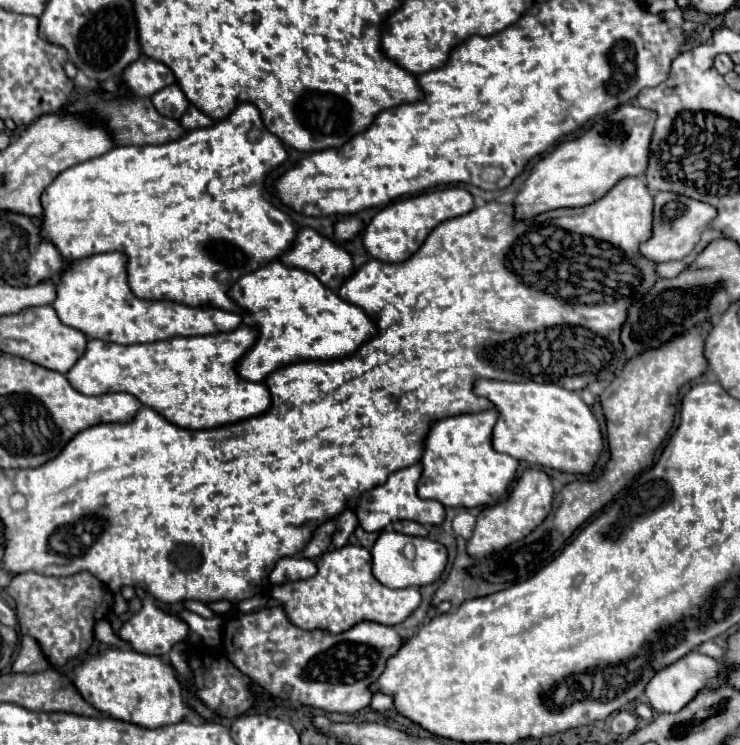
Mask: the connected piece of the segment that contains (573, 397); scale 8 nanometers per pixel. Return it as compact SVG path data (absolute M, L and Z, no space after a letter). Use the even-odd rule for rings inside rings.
M478 379L474 385L474 393L490 399L500 413L492 433L492 443L496 451L506 453L518 461L526 461L530 465L540 465L546 469L556 469L572 475L590 475L594 471L594 465L600 453L604 451L604 439L596 417L576 391L568 391L556 383L534 383L534 381L508 383L508 381Z

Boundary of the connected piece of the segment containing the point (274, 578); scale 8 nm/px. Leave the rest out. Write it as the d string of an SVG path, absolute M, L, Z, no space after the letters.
M284 557L270 573L270 583L280 585L284 581L298 581L316 575L316 563L306 557Z

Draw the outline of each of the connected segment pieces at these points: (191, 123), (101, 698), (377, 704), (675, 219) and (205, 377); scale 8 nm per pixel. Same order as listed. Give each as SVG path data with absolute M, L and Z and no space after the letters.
M190 105L190 107L186 109L186 113L184 113L184 117L180 119L180 123L182 123L182 127L184 127L186 131L192 131L192 129L208 127L208 125L212 125L214 121L212 121L206 113L202 113L198 107Z
M110 647L76 665L72 673L72 685L82 699L108 717L156 729L178 723L186 717L186 713L192 713L192 709L184 703L182 685L174 667L160 657L142 655L129 647Z
M378 693L378 695L374 695L372 697L372 701L370 701L370 705L368 705L372 711L378 711L378 713L384 713L384 711L388 711L388 709L392 709L392 697L390 695L382 695L382 693Z
M658 191L654 195L654 235L640 245L640 253L654 263L684 259L688 253L692 253L694 245L700 241L702 231L714 221L714 217L716 209L708 203L692 201L692 197L684 197L678 193Z
M240 325L228 333L204 335L204 337L172 337L156 343L136 343L136 345L118 345L106 341L88 341L86 353L78 359L78 363L66 373L68 381L74 389L84 395L104 395L104 393L130 393L138 397L138 401L160 415L164 415L170 423L184 429L214 429L220 425L230 425L232 421L242 421L248 417L258 417L268 411L272 405L272 397L264 383L252 383L242 379L236 373L236 363L252 345L256 343L256 329L250 325Z

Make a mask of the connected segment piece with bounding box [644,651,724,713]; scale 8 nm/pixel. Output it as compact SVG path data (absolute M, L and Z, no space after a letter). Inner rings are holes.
M698 651L688 653L688 657L682 657L680 661L660 669L660 673L656 673L656 677L652 677L652 681L646 685L644 695L650 701L652 709L656 709L658 713L676 713L680 711L702 687L720 687L724 683L722 679L722 669L724 665L718 663L716 659L702 655Z

